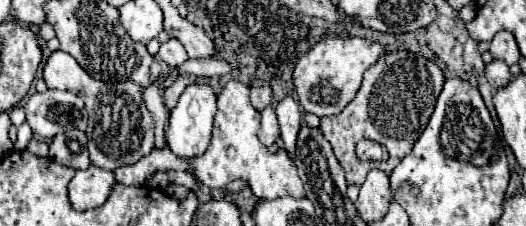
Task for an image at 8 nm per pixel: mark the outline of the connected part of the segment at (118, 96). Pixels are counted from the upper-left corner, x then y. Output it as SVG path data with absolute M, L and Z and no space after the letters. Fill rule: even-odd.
M53 52L43 68L43 78L47 88L55 90L69 90L77 96L83 98L85 110L89 114L89 124L87 124L87 146L89 146L89 158L91 164L109 172L115 172L121 166L131 166L139 162L141 158L149 156L153 150L153 116L147 110L143 102L143 86L125 80L125 82L101 82L91 78L71 54L67 52Z

